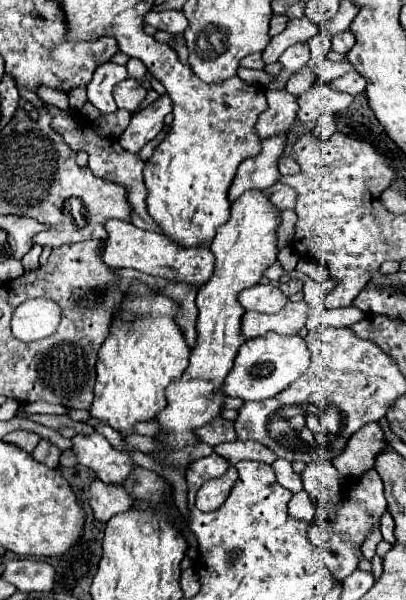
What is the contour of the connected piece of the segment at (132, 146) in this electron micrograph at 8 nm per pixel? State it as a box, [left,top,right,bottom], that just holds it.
[118,93,172,153]

